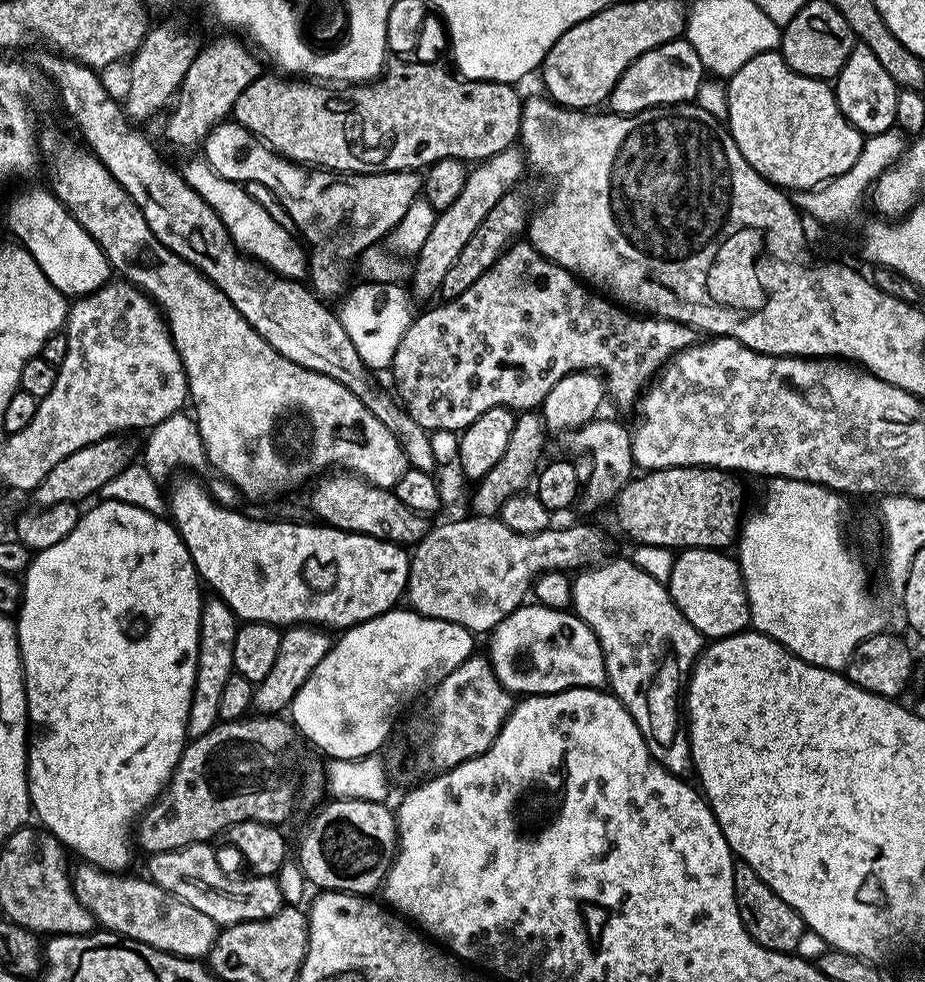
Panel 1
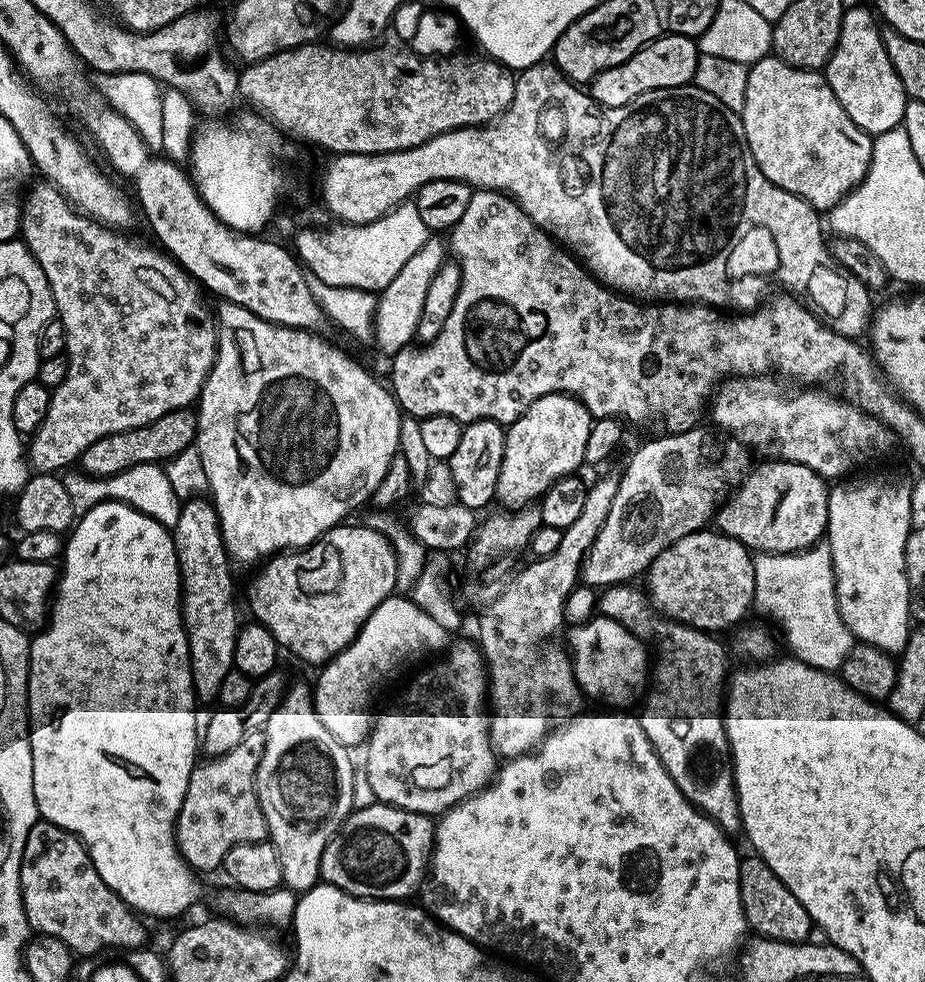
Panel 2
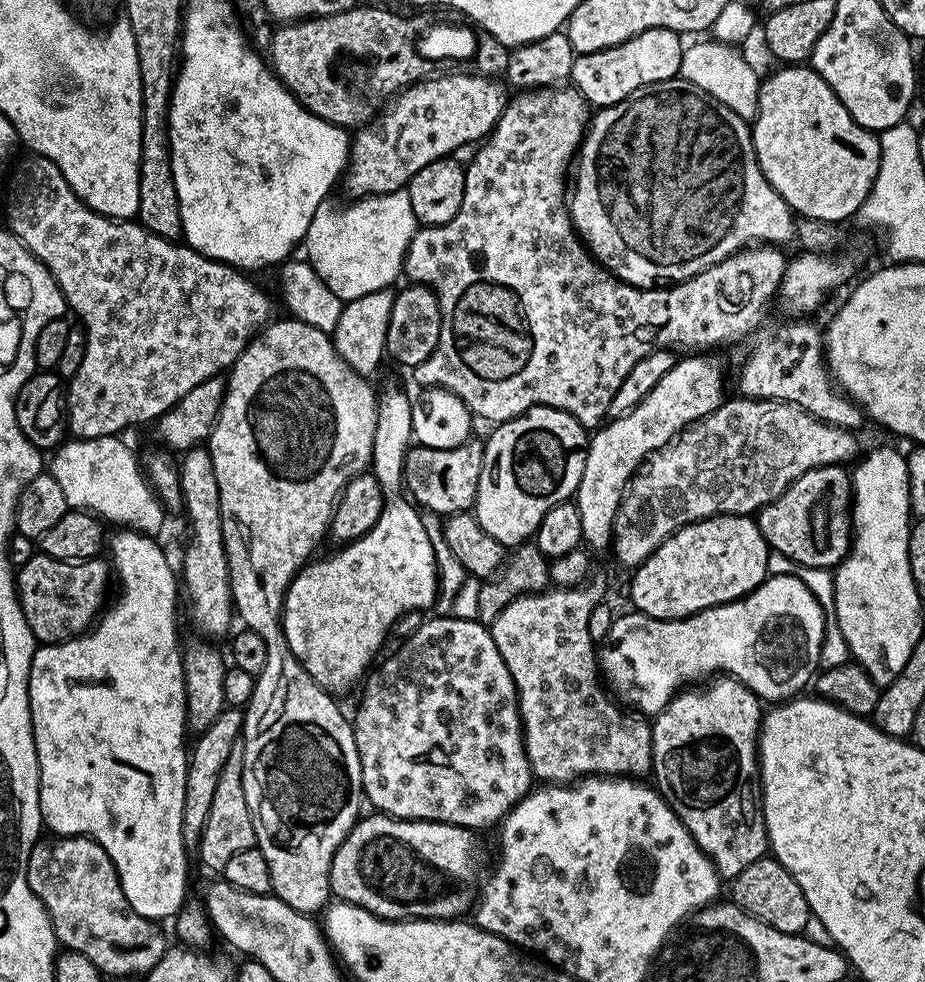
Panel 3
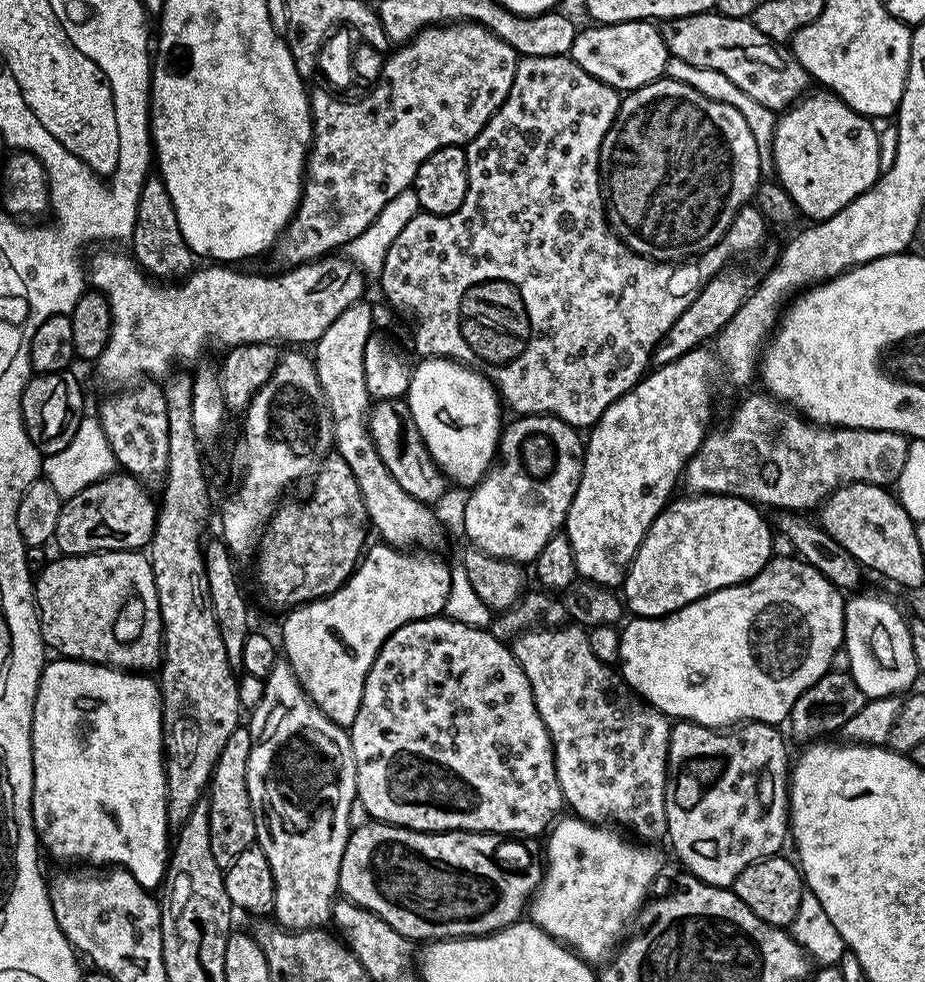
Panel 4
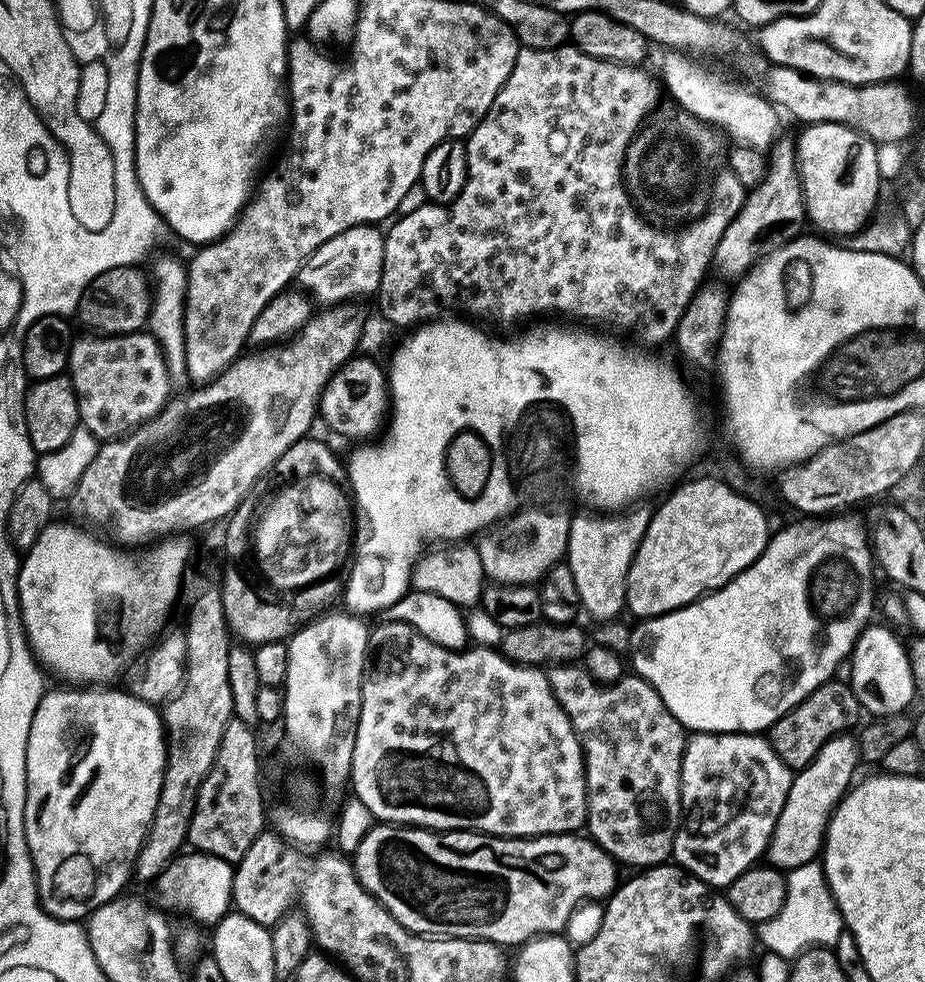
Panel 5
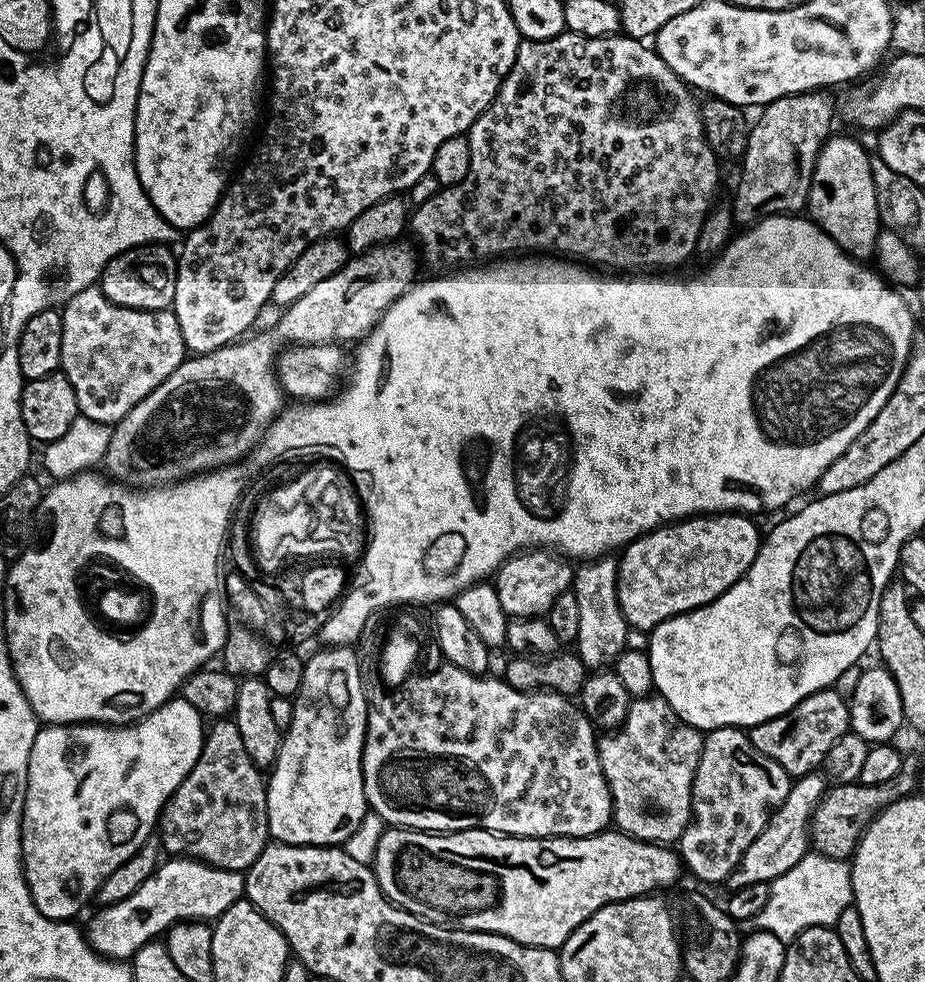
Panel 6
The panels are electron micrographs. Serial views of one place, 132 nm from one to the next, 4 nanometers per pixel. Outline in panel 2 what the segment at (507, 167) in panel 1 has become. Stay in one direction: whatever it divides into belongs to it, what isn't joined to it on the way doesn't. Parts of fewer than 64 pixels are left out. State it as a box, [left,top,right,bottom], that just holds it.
[372,236,445,358]

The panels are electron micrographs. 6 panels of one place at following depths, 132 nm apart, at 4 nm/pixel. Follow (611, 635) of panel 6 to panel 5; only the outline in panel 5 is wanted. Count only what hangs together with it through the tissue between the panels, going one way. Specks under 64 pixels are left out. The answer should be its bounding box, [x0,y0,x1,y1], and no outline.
[566,506,653,622]

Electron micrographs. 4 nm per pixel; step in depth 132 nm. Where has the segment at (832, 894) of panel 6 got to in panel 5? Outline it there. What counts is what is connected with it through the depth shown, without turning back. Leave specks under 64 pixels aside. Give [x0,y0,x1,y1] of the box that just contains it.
[758,862,846,958]

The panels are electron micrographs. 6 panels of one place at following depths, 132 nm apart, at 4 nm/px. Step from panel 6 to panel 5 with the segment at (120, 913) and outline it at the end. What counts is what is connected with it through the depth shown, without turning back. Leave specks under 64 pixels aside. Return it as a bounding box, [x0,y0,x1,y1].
[154,850,233,926]

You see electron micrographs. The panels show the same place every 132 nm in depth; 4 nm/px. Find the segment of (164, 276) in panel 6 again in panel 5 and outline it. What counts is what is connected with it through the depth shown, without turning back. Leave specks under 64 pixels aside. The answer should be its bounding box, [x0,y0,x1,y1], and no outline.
[78,264,152,336]

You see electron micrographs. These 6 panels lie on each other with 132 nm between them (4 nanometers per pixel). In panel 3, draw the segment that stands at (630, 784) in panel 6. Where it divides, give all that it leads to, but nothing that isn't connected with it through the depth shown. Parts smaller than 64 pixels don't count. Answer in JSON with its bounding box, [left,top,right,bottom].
[490,574,652,786]

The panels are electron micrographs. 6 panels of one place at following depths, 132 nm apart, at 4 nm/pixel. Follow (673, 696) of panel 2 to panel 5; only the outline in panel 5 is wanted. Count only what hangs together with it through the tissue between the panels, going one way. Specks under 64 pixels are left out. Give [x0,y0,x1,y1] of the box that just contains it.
[672,732,794,890]

